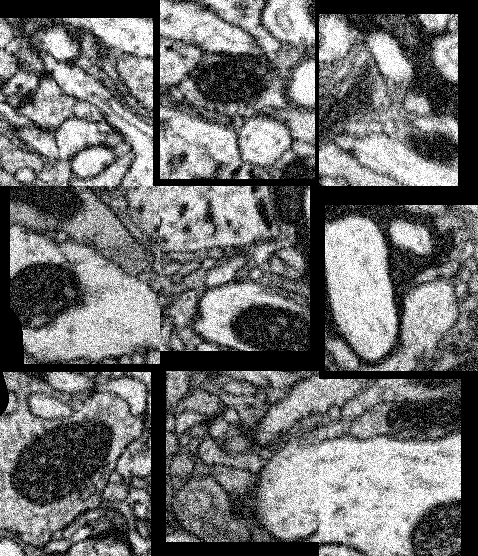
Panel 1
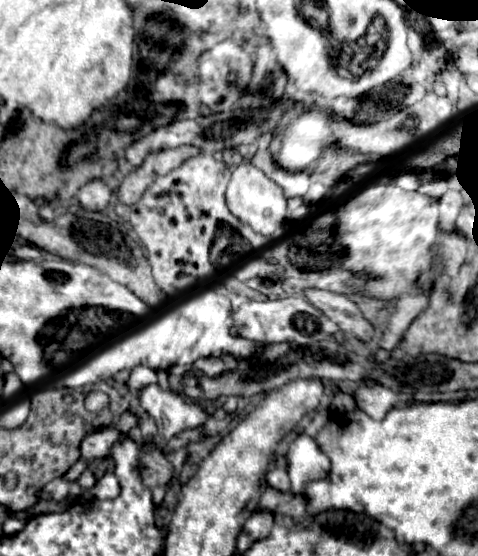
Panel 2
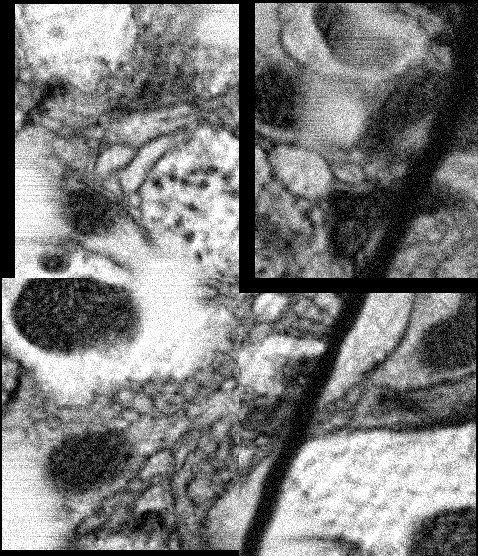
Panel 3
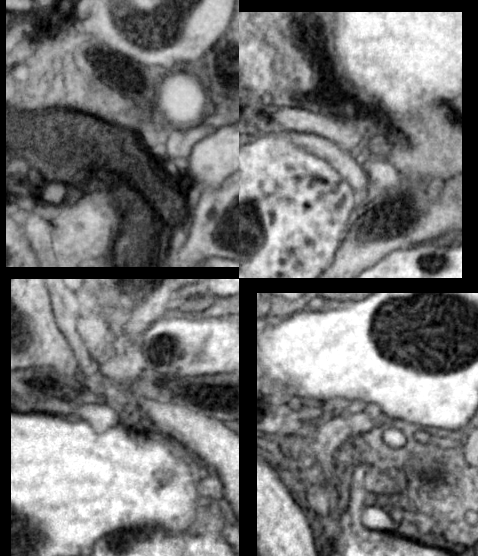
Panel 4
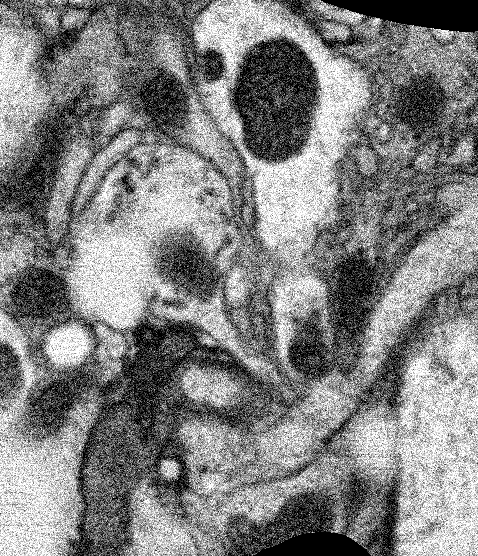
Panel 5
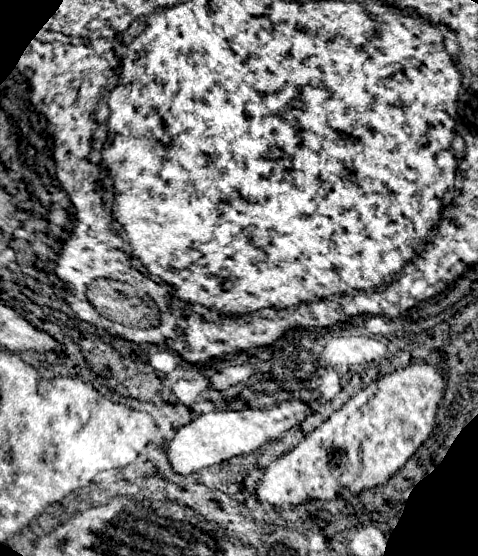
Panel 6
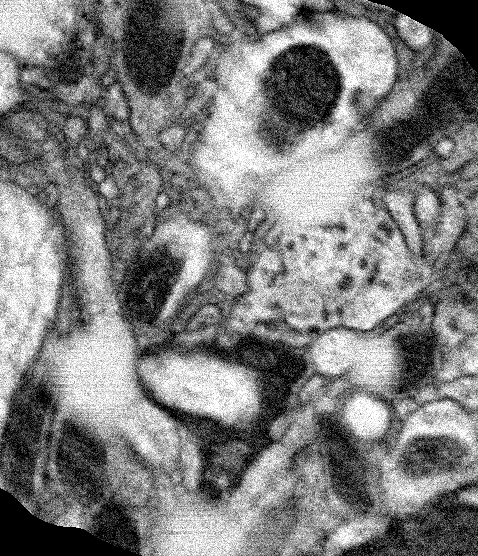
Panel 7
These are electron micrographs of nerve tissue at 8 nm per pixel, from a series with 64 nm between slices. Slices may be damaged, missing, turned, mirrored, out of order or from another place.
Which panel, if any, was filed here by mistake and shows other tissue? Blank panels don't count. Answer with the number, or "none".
6

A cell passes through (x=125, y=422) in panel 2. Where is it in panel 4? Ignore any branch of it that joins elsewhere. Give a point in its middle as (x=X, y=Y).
(x=347, y=456)

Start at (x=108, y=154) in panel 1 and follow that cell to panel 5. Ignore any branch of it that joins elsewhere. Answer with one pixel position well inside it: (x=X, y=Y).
(x=115, y=120)

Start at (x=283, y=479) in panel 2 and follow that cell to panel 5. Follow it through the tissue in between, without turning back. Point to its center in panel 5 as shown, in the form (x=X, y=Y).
(x=450, y=302)

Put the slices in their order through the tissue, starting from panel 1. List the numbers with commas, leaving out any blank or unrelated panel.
1, 7, 3, 5, 4, 2

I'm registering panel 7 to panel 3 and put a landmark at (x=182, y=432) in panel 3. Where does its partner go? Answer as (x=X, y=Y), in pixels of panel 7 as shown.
(x=139, y=137)

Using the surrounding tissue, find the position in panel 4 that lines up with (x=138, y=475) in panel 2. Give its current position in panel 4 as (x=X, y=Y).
(x=347, y=504)

